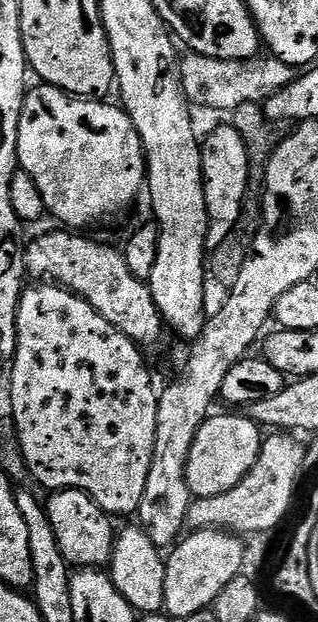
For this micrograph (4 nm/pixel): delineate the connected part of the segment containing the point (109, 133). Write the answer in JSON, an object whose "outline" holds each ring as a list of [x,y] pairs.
{"outline":[[[38,83],[27,92],[24,103],[22,104],[22,114],[18,124],[18,163],[21,172],[32,175],[36,187],[40,187],[40,195],[46,204],[47,214],[58,220],[59,226],[65,227],[70,231],[86,231],[89,225],[94,225],[97,221],[102,221],[105,217],[114,217],[117,213],[122,213],[138,197],[138,192],[143,192],[147,184],[146,179],[146,153],[142,149],[142,140],[132,123],[132,119],[127,115],[126,110],[117,104],[105,105],[107,102],[102,99],[79,99],[66,93],[63,89],[57,89],[54,85]]]}

